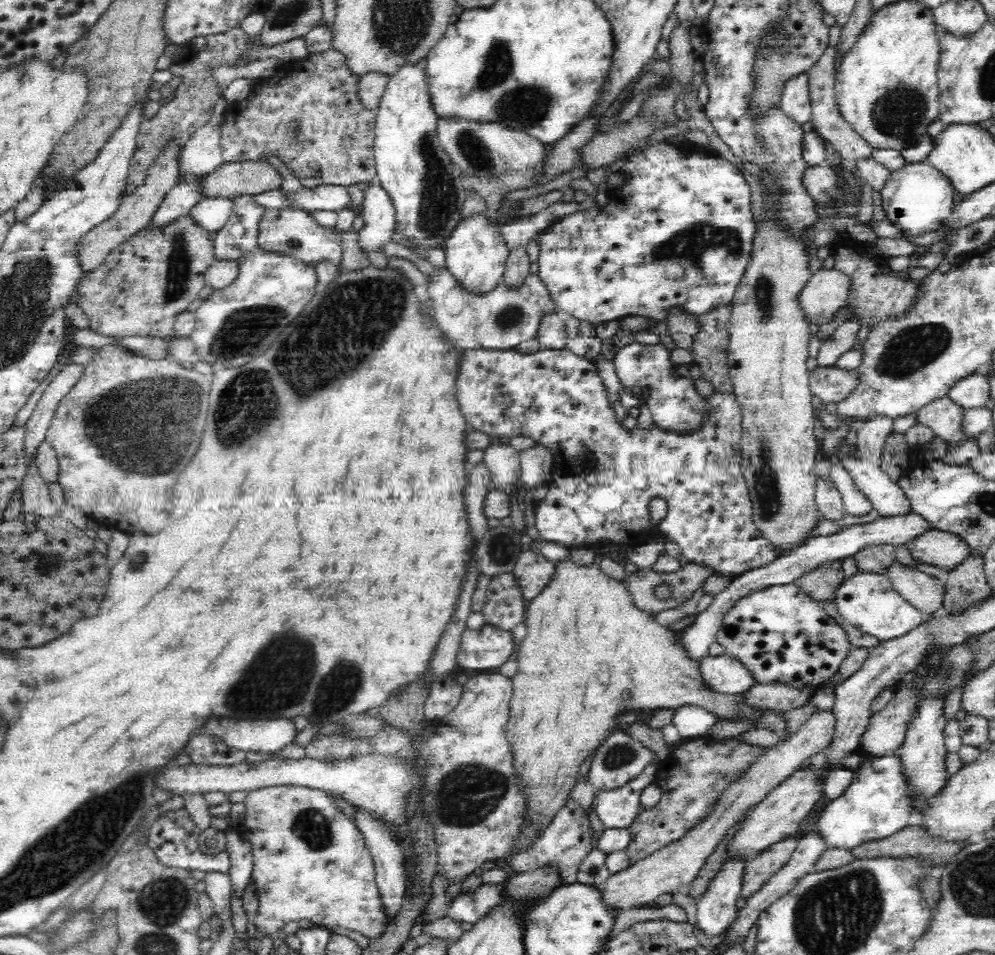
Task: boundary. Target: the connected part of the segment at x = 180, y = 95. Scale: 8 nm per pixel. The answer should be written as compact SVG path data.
M238 27L222 34L196 37L183 42L168 56L170 60L168 71L172 73L172 77L180 78L179 84L169 104L163 102L152 118L140 122L132 159L129 163L129 173L125 184L126 195L134 194L134 191L144 184L147 170L166 146L176 143L179 156L192 135L211 117L213 106L223 98L223 91L219 90L219 85L212 77L210 69L218 66L246 66L256 60L250 54L253 48L256 47L258 50L266 46L268 44L263 41L252 44L251 37Z

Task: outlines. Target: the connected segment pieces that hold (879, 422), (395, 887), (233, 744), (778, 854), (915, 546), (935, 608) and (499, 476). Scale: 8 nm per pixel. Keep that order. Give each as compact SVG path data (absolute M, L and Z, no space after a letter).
M876 415L866 419L858 429L858 452L864 452L866 460L880 464L886 439L892 434L893 420Z
M357 811L356 812L356 826L360 829L362 836L365 838L366 850L371 852L371 857L373 858L372 864L375 866L375 881L379 888L380 901L382 901L382 906L384 907L384 913L386 913L386 928L384 928L385 933L387 931L387 926L396 918L396 915L400 912L402 908L402 902L404 902L404 897L406 893L406 879L404 879L404 855L402 855L402 845L398 843L398 839L386 829L386 827L375 818L369 814L369 812Z
M208 718L200 726L196 726L194 734L204 733L222 742L227 748L241 752L259 752L261 755L278 753L282 748L291 744L295 738L294 724L288 719L272 720L233 720L228 718Z
M788 836L755 857L749 858L744 869L743 885L740 896L750 898L758 892L769 878L772 878L786 863L797 847L794 837Z
M938 529L929 530L905 544L915 560L938 566L945 571L955 569L972 554L968 543L956 534Z
M897 559L886 568L894 590L923 616L937 614L942 610L945 582L927 573L918 571L914 566L903 565Z
M494 442L483 450L483 463L496 484L512 484L521 479L519 452L511 445Z

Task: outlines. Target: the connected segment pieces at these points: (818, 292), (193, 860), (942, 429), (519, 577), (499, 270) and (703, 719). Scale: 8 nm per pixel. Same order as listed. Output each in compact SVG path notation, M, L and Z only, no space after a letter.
M820 269L800 290L798 302L811 329L833 320L850 292L849 277L838 270Z
M186 808L167 811L158 816L156 821L148 828L146 836L147 845L153 850L156 858L166 867L174 867L179 870L190 872L202 870L202 872L229 872L230 861L228 853L224 850L219 853L203 853L198 848L199 828L196 826Z
M944 395L918 410L916 424L928 426L934 436L946 442L948 447L955 447L972 439L963 431L964 411L958 403Z
M522 551L514 568L512 575L520 587L522 598L526 601L538 596L548 580L554 574L555 566L552 561L546 560L542 555L532 551Z
M474 214L464 218L446 240L446 270L472 295L483 295L492 292L503 281L503 274L509 250L498 225L492 226L484 214Z
M685 705L674 709L671 724L676 728L679 734L679 742L675 747L684 745L692 739L705 737L706 731L718 720L716 715L711 714L708 710L700 706Z

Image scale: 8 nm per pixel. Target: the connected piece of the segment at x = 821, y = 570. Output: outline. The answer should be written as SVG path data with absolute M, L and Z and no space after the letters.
M842 559L822 562L814 570L800 576L793 583L799 586L814 601L832 600L836 588L844 580Z

